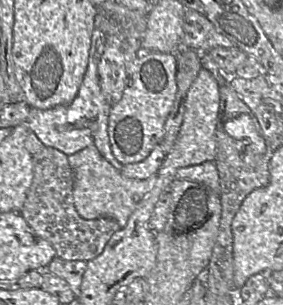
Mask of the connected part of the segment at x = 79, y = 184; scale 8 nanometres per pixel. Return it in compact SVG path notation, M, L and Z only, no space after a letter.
M94 146L68 155L68 161L74 174L73 200L78 214L84 219L110 217L115 219L121 228L127 224L130 215L156 182L156 175L146 179L125 177Z

